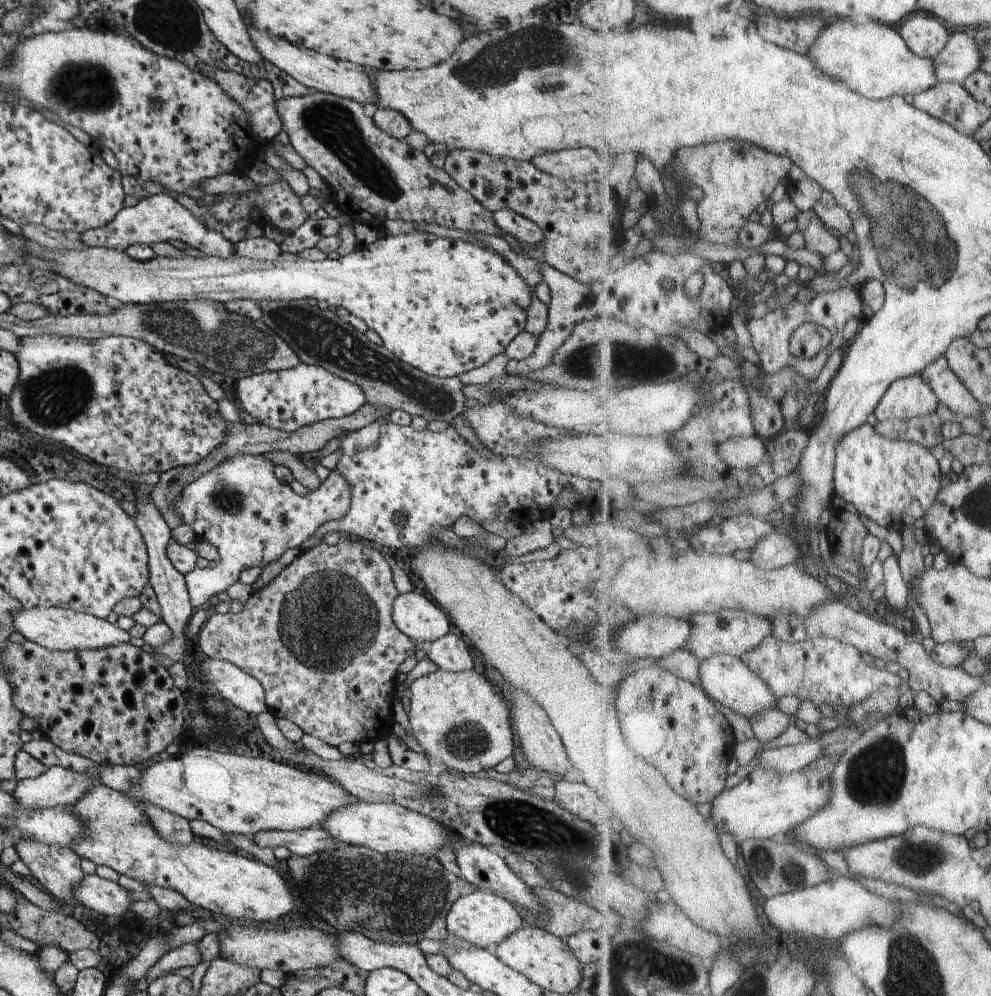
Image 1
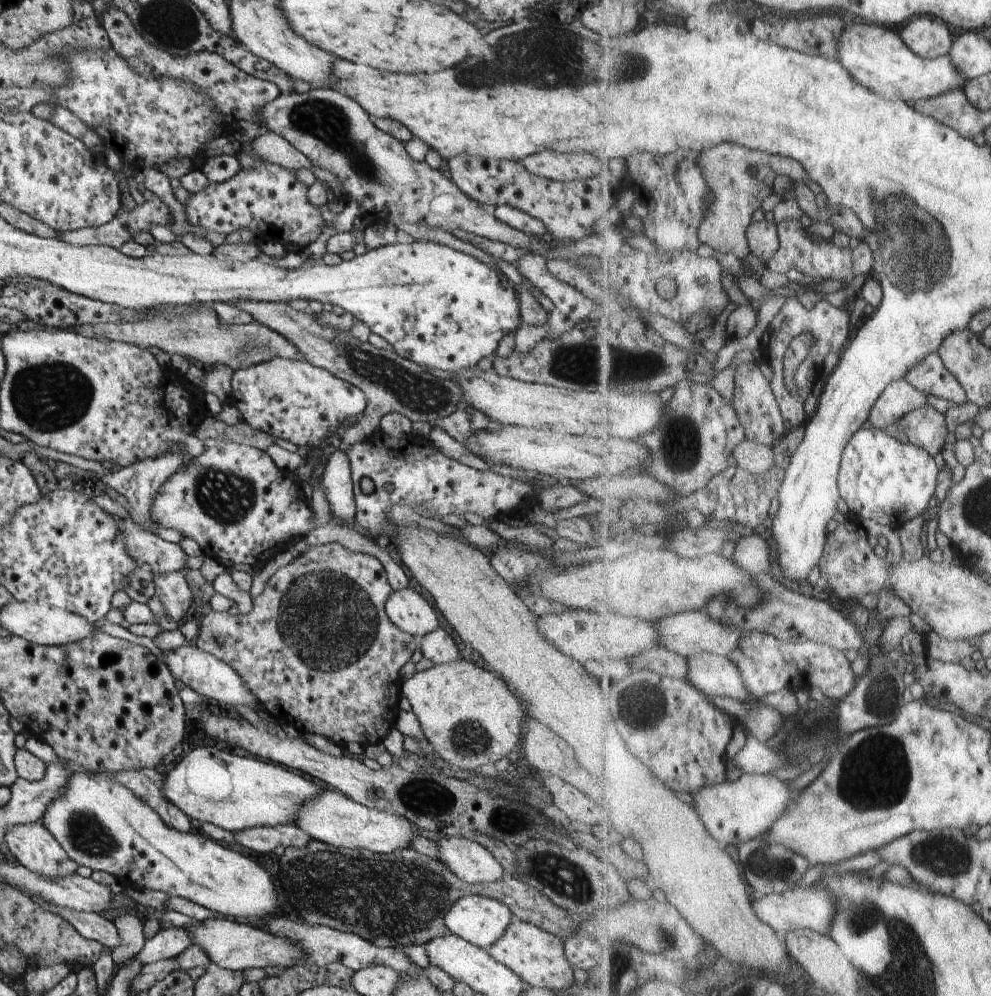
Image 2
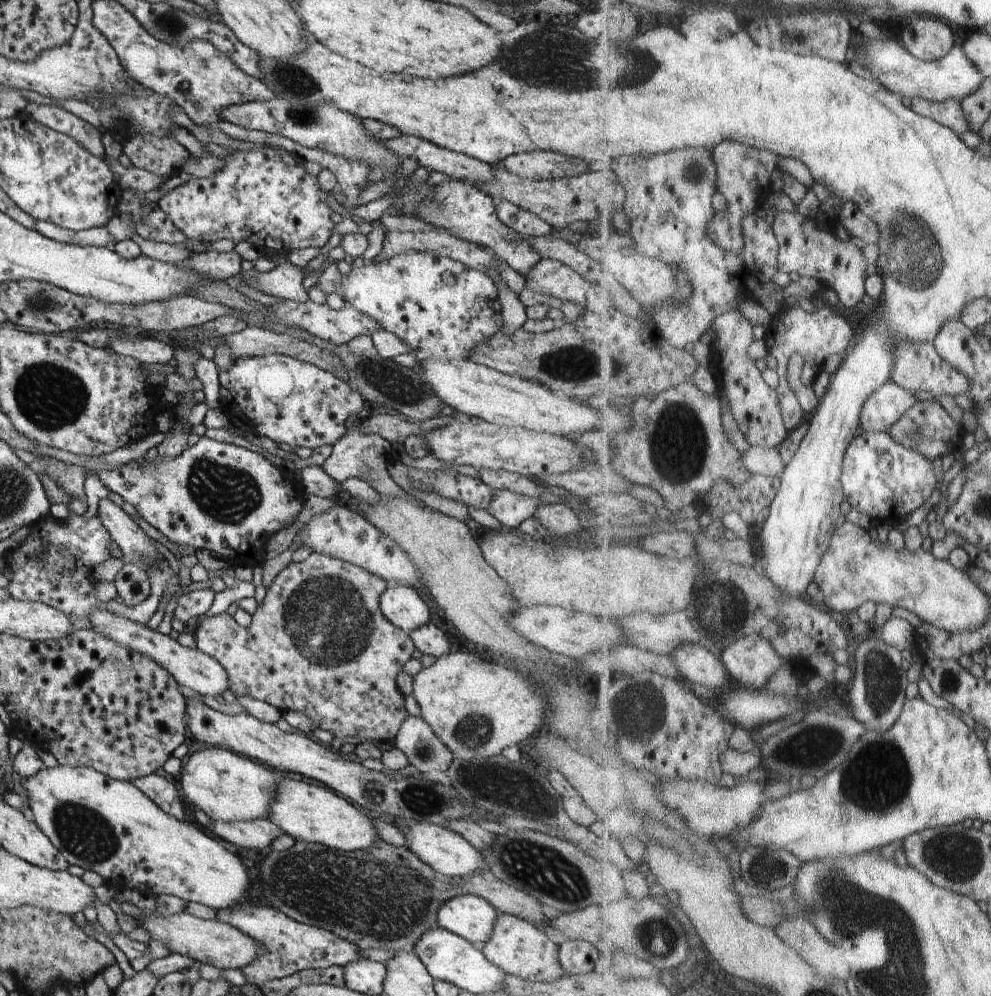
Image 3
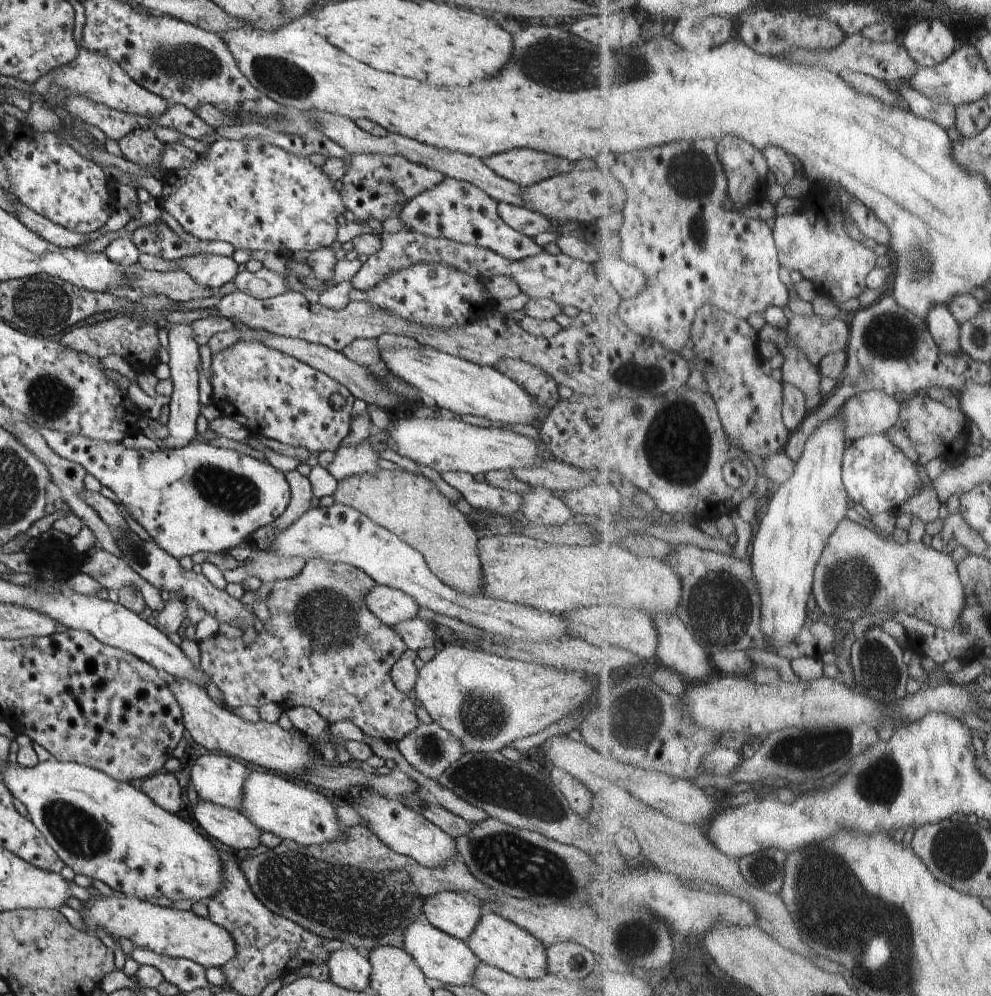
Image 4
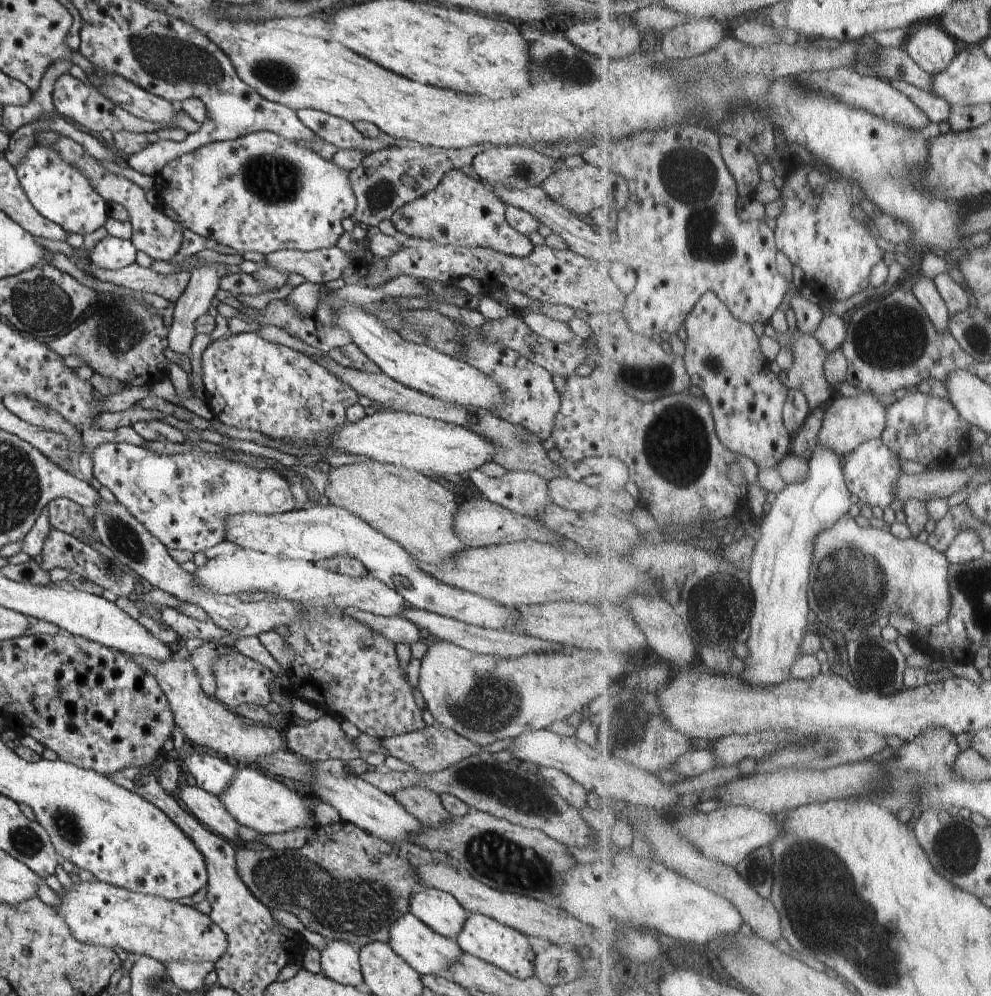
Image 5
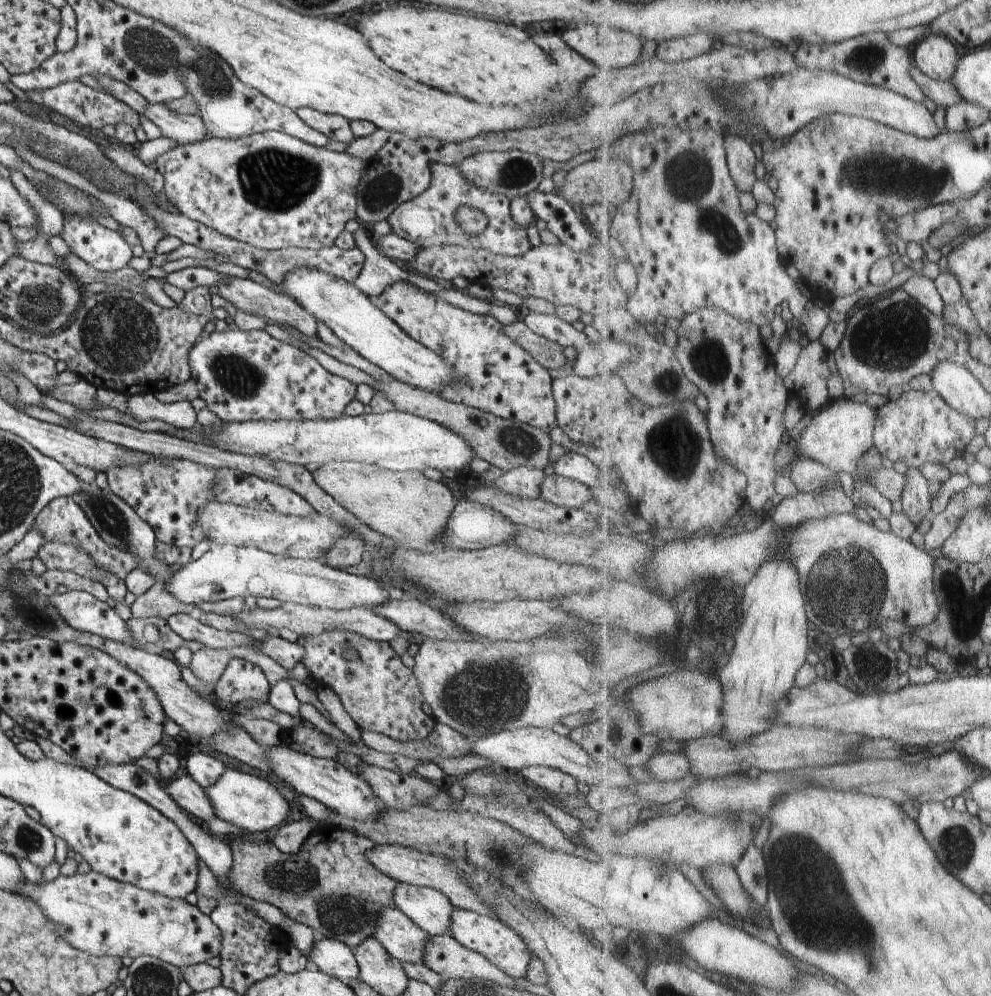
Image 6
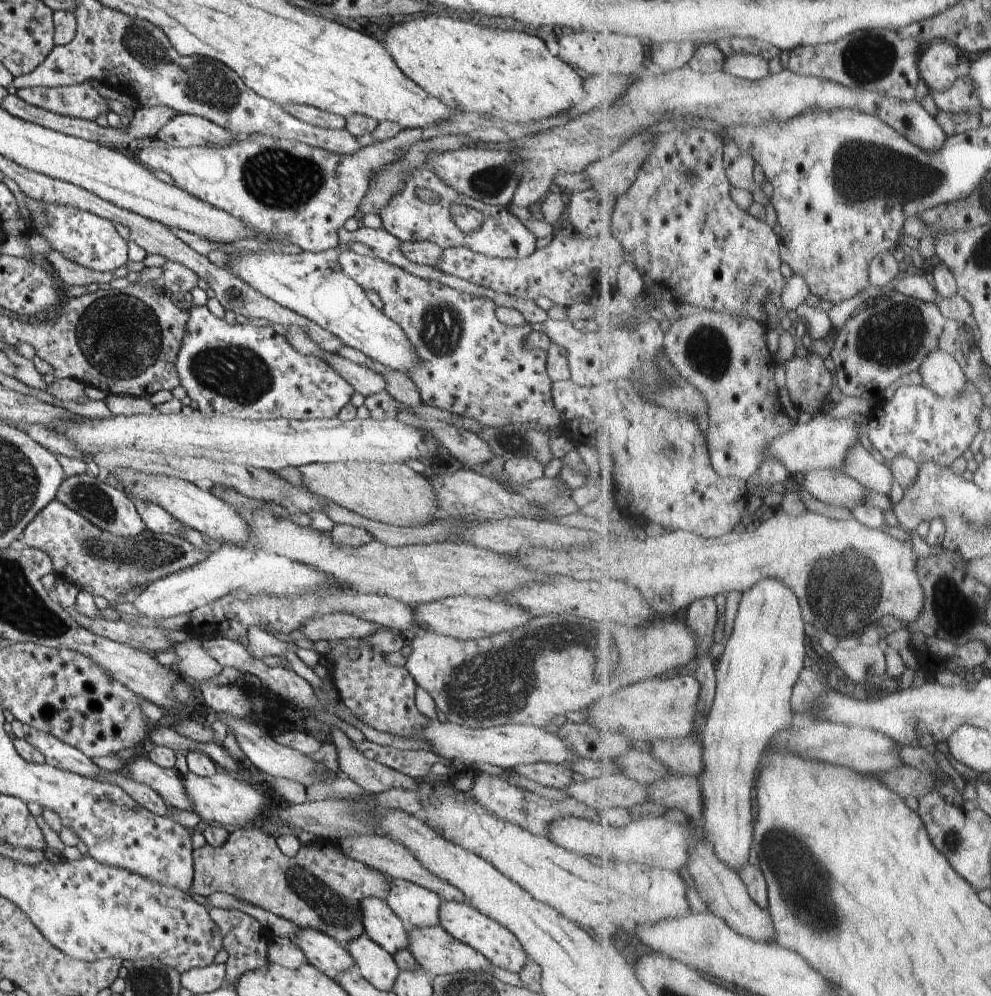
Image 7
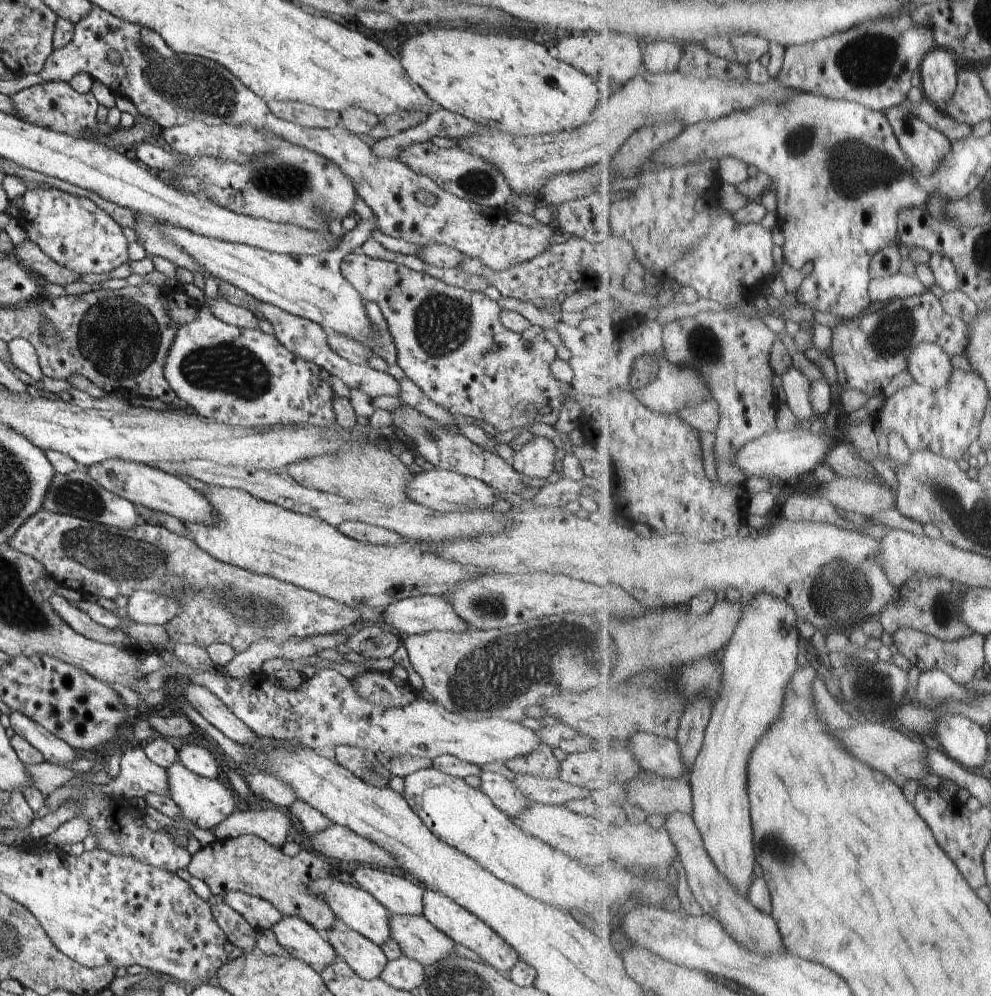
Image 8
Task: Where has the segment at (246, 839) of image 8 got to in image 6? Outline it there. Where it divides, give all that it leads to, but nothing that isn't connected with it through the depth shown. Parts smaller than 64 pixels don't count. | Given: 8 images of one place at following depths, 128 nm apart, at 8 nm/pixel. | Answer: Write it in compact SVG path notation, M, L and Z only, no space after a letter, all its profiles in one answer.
M330 826L320 827L306 838L296 854L280 852L271 839L268 843L257 844L236 837L229 840L229 845L233 854L233 866L226 880L230 882L231 889L258 902L268 902L293 921L309 926L316 933L321 932L326 938L340 940L351 949L374 935L382 908L397 907L394 890L400 882L379 871L366 860L366 852L374 848L375 844L365 836L342 832Z

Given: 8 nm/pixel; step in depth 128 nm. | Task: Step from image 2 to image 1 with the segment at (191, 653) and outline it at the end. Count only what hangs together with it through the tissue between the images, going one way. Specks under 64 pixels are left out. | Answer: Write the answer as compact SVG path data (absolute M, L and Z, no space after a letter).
M206 658L199 668L199 679L210 682L218 696L231 701L234 706L257 716L268 711L262 684L239 666L224 660Z

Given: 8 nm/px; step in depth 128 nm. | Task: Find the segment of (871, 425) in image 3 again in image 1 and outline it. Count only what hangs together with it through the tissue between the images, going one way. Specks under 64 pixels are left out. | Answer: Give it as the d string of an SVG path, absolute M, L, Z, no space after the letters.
M922 375L897 380L876 412L879 420L910 419L938 410L941 398Z

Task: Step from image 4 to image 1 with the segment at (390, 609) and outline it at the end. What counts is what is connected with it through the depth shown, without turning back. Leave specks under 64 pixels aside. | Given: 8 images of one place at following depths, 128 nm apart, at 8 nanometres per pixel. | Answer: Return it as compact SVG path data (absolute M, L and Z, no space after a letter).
M399 594L392 608L394 624L411 639L434 642L450 632L451 620L442 607L424 594Z

